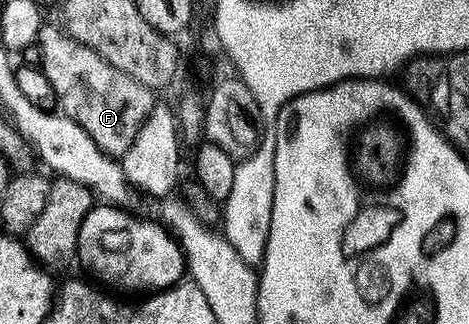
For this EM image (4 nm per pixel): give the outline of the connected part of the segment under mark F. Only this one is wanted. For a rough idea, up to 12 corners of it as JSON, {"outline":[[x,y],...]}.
{"outline":[[58,26],[38,66],[58,110],[122,157],[156,96]]}

